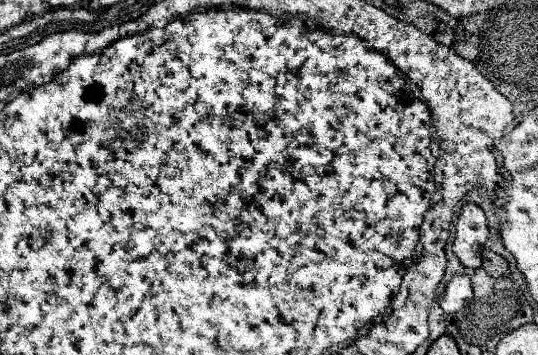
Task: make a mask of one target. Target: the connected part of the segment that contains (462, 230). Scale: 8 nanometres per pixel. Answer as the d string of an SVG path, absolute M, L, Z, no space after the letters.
M475 203L463 205L455 229L457 231L453 241L453 253L465 267L481 267L481 251L489 235L487 217L483 209Z

